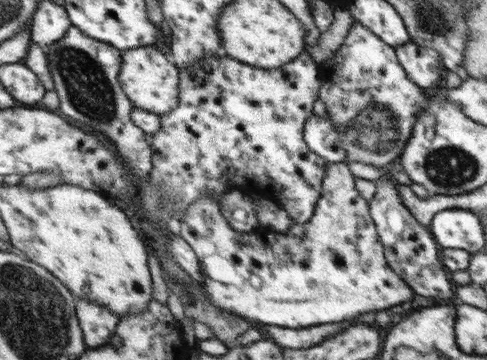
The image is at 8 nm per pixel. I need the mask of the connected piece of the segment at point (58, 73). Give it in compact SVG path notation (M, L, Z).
M72 25L67 35L52 46L46 46L50 72L54 78L55 90L60 105L58 112L64 117L70 116L94 131L107 137L116 147L116 152L129 166L136 180L148 177L155 168L150 136L140 128L132 118L135 105L120 84L124 52L104 41L96 40L88 33Z

